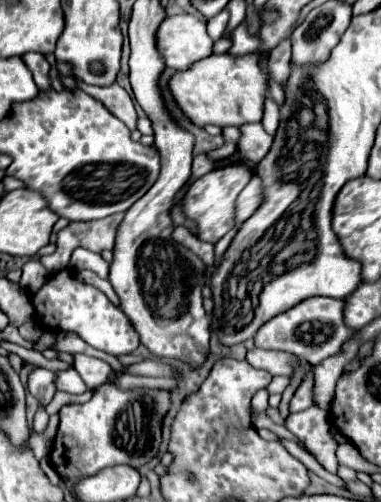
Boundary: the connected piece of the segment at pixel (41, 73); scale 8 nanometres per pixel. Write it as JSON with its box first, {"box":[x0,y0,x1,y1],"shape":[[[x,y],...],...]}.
{"box":[22,53,50,89],"shape":[[[24,53],[22,59],[26,61],[28,69],[34,75],[34,81],[40,89],[50,89],[50,81],[48,81],[48,61],[42,53]]]}

